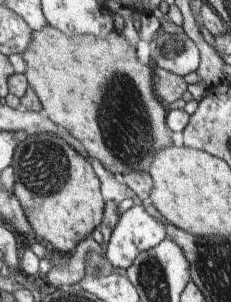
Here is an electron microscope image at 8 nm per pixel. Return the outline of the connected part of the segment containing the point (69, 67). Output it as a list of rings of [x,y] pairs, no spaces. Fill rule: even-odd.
[[[48,24],[43,30],[34,31],[31,44],[21,55],[27,62],[27,71],[25,74],[28,84],[31,85],[31,88],[37,93],[42,108],[47,112],[52,122],[59,130],[64,131],[75,138],[75,140],[78,140],[88,156],[99,160],[107,170],[115,175],[123,176],[130,172],[148,172],[154,153],[173,145],[171,130],[166,123],[168,110],[154,93],[154,76],[151,74],[151,67],[145,64],[145,62],[141,62],[141,58],[137,57],[136,47],[129,44],[127,38],[123,35],[123,30],[118,30],[118,32],[111,31],[106,37],[97,37],[95,35],[69,35]]]

